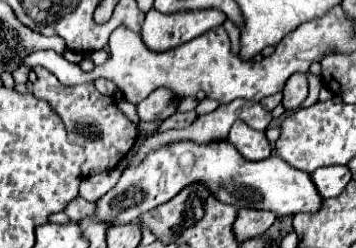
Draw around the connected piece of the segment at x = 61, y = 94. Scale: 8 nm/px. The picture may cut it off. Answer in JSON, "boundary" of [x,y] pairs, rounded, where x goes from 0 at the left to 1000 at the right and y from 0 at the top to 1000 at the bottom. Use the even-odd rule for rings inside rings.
{"boundary":[[[98,266],[104,323],[87,355],[87,379],[98,395],[132,403],[143,435],[160,452],[160,468],[177,484],[188,548],[205,581],[222,581],[239,605],[239,661],[228,677],[233,710],[284,702],[301,685],[329,677],[340,637],[357,629],[357,613],[374,597],[385,565],[385,516],[379,500],[329,435],[323,403],[306,387],[289,387],[261,331],[216,339],[216,347],[177,347],[132,274]]]}

